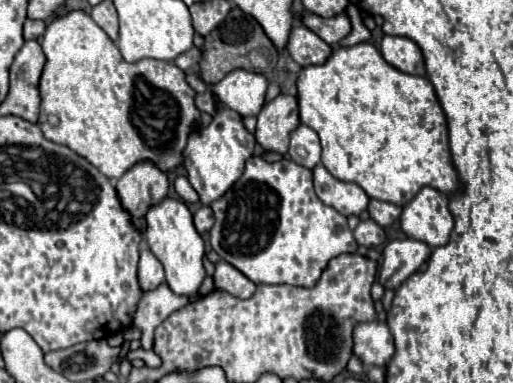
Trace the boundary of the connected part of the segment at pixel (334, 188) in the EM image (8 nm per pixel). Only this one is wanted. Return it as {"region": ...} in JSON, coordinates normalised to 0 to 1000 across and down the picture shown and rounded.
{"region":[[[618,428],[610,439],[610,486],[614,486],[614,507],[622,512],[622,522],[653,543],[669,564],[680,564],[680,559],[700,564],[708,548],[715,548],[719,512],[696,480],[665,475],[649,465],[634,444],[630,428]]]}

